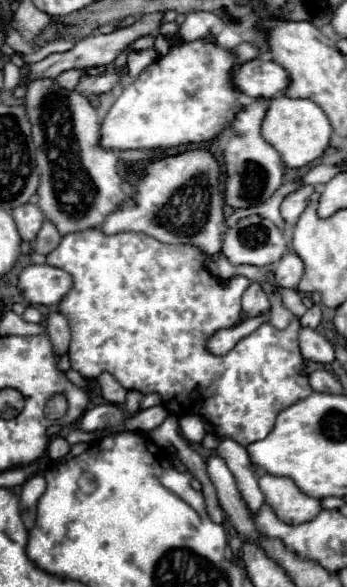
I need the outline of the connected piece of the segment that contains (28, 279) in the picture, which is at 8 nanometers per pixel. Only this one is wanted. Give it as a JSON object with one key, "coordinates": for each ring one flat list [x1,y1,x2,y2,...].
{"coordinates":[[28,265,18,277,18,289,32,305,54,307,70,291,72,277,52,265]]}

